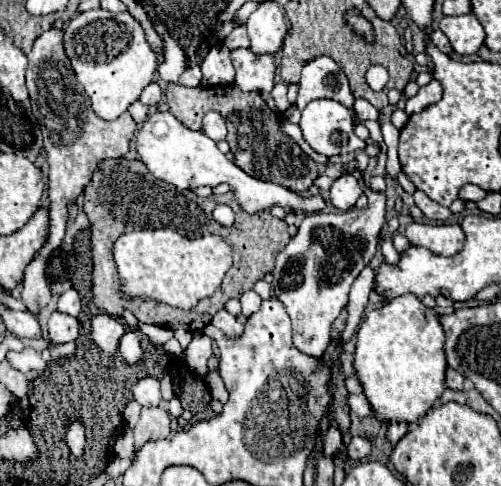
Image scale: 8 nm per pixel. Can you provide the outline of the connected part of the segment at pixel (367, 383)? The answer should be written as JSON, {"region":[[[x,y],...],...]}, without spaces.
{"region":[[[400,295],[388,303],[382,303],[378,309],[366,311],[364,319],[356,333],[356,351],[354,351],[354,369],[358,381],[364,389],[364,395],[374,411],[378,421],[392,423],[416,423],[434,401],[444,393],[444,373],[446,373],[446,355],[444,355],[444,331],[438,321],[438,313],[422,305],[422,301],[412,295]]]}

